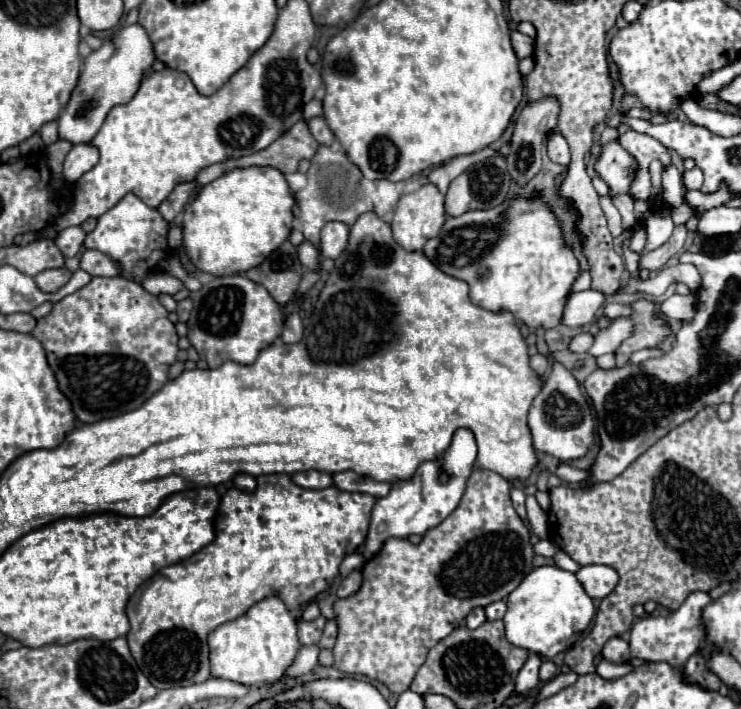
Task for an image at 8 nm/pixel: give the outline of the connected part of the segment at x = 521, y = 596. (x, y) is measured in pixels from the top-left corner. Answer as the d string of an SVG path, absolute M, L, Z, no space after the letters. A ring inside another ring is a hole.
M545 565L535 567L507 597L507 613L503 617L503 623L505 635L515 647L523 647L551 659L573 645L573 641L589 627L593 615L593 599L585 593L575 573L563 571L555 565Z

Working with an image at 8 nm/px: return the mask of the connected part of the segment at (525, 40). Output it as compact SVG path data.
M513 31L511 33L511 43L513 43L513 51L517 55L517 59L525 59L525 57L531 57L533 55L533 39L519 33L519 31Z

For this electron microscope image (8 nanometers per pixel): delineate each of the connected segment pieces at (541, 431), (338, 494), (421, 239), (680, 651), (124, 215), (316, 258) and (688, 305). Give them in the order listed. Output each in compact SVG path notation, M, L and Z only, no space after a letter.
M553 363L553 371L547 375L543 389L533 399L529 409L529 429L533 435L533 447L541 453L549 453L561 461L571 461L583 457L593 443L593 415L591 407L585 401L579 383L561 363Z
M261 475L257 477L257 489L251 493L229 489L217 509L215 539L189 559L157 571L131 595L125 607L131 623L127 643L149 683L157 689L169 689L209 679L207 635L219 625L245 615L257 601L277 595L289 611L313 601L331 585L333 577L339 573L343 557L357 553L365 543L373 505L373 495L347 493L337 487L321 491L305 489L295 485L289 475Z
M427 183L399 199L391 221L393 237L407 251L419 251L427 239L441 231L445 217L445 195L433 183Z
M697 591L685 599L685 603L669 613L667 617L641 617L635 622L630 631L629 646L631 656L644 661L665 661L671 667L679 669L683 663L699 649L701 641L705 639L705 623L703 623L703 609L713 603L709 593Z
M125 195L113 209L97 219L97 227L85 237L87 249L97 249L121 265L121 275L133 281L141 281L149 271L155 271L157 263L167 255L167 231L169 225L161 213L145 205L137 195Z
M303 241L297 249L299 249L299 261L305 269L317 271L321 267L321 253L311 241Z
M673 295L665 303L661 303L659 311L665 317L673 317L673 319L681 319L681 321L691 321L695 317L693 295Z

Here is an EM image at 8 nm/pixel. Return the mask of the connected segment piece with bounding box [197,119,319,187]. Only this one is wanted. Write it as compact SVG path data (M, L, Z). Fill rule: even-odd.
M301 119L287 133L283 133L277 141L273 141L267 149L257 151L247 157L227 159L223 163L215 163L213 167L207 167L205 171L201 171L201 175L197 175L197 183L199 183L199 187L203 187L235 167L251 167L251 165L273 167L273 169L281 171L283 175L289 175L299 169L301 159L311 161L311 157L315 155L317 149L319 149L319 143L313 139L313 135L307 127L307 121Z

